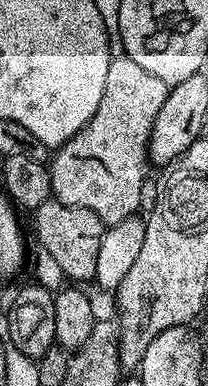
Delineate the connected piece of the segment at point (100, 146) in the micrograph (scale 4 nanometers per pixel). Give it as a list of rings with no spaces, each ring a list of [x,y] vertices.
[[[124,55],[112,58],[107,67],[107,83],[103,83],[103,99],[99,99],[95,115],[66,145],[56,150],[48,162],[53,197],[64,205],[79,207],[99,215],[106,227],[118,225],[123,223],[123,219],[134,216],[141,205],[145,172],[151,169],[151,127],[155,127],[155,119],[158,118],[169,91],[170,86],[165,85],[163,79],[155,79],[155,75],[151,75],[151,71],[144,67],[139,67],[135,59]]]

